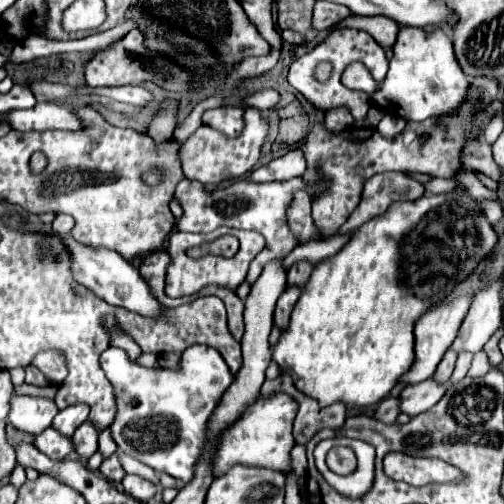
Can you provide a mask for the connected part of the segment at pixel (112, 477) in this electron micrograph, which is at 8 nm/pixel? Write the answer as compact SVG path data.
M112 454L110 458L106 458L106 460L102 462L102 466L100 466L100 474L102 474L106 480L110 480L110 482L120 484L126 472L124 472L124 468L120 466L118 456L116 456L116 454Z

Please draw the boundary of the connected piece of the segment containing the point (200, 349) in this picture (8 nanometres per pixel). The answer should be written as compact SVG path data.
M190 346L186 348L182 356L180 370L166 370L166 368L144 368L136 362L130 362L128 354L122 348L106 348L100 356L102 370L106 372L106 378L112 382L114 394L116 394L116 416L110 424L110 432L118 448L132 458L140 460L142 464L166 472L184 484L188 484L194 478L196 464L202 456L202 448L208 446L208 422L218 406L222 394L226 388L234 382L234 374L228 370L224 358L218 350L210 346Z

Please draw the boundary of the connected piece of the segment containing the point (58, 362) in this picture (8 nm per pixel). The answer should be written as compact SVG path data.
M44 350L44 352L36 354L32 360L32 366L40 368L46 374L46 378L52 382L62 382L68 374L66 358L60 350Z

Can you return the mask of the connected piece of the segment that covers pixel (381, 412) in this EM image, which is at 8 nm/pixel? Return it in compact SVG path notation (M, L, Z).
M388 398L388 400L382 400L374 418L378 422L384 422L384 424L394 424L396 416L400 414L400 408L398 408L398 398Z

